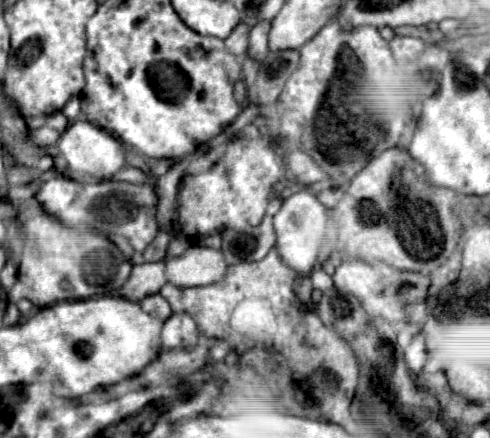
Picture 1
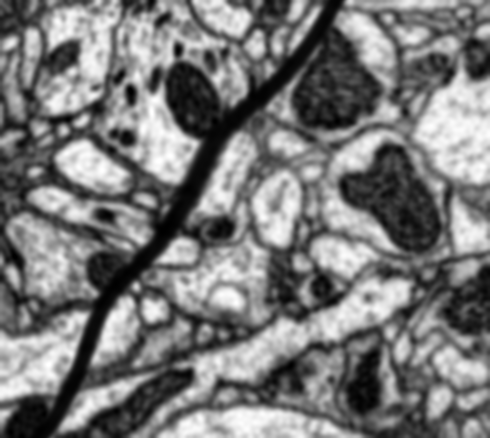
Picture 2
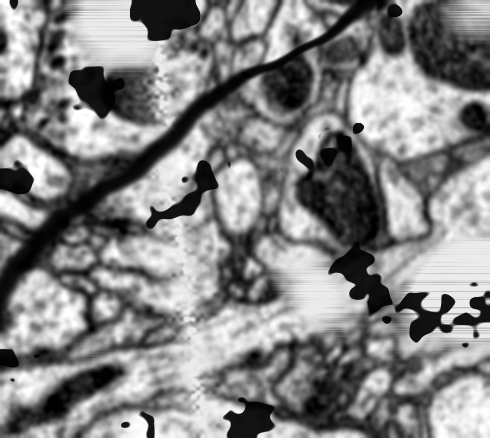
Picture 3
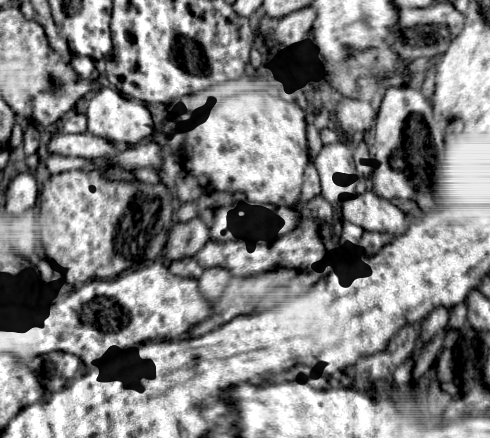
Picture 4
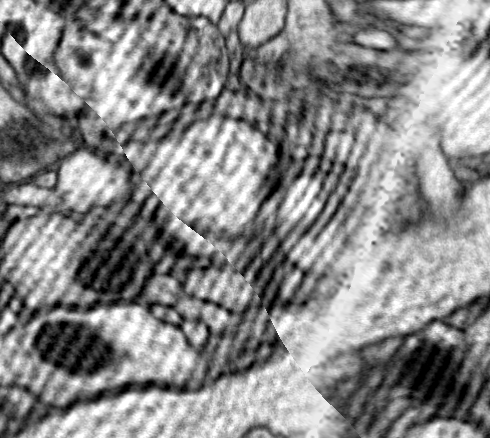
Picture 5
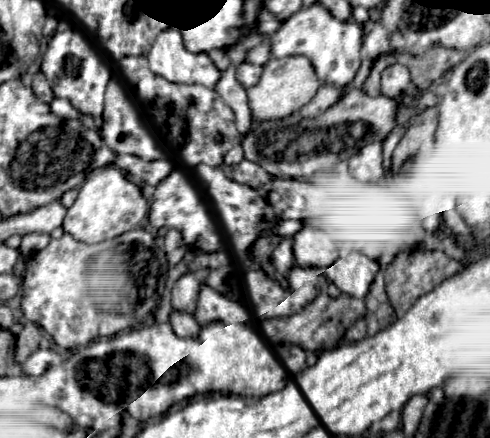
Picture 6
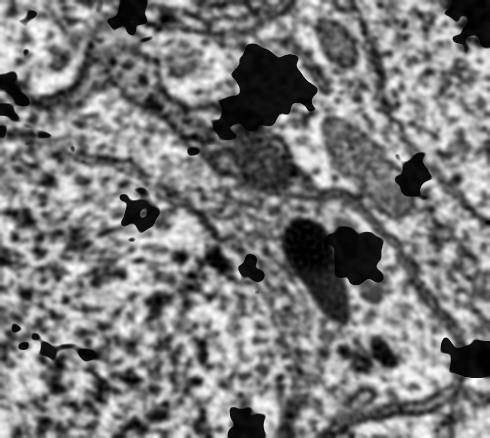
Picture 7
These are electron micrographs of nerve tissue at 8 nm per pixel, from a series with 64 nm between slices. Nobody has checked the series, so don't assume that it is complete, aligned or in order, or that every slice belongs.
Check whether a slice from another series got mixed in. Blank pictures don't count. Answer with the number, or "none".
7

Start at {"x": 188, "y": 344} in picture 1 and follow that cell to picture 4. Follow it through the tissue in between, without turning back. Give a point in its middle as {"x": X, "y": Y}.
{"x": 215, "y": 280}

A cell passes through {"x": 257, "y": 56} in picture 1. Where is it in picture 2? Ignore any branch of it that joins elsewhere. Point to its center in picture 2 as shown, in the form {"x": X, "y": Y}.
{"x": 278, "y": 36}

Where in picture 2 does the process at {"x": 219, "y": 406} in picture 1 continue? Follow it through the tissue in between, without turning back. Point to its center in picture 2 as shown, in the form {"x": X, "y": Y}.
{"x": 226, "y": 395}

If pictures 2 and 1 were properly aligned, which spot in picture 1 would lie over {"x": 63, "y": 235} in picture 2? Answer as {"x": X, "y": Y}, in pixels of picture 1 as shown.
{"x": 64, "y": 233}

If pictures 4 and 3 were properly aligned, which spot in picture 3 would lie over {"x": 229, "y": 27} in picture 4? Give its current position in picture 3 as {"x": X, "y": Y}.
{"x": 190, "y": 52}

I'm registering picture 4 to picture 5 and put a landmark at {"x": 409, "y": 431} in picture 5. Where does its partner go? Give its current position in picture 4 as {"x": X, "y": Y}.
{"x": 448, "y": 429}

